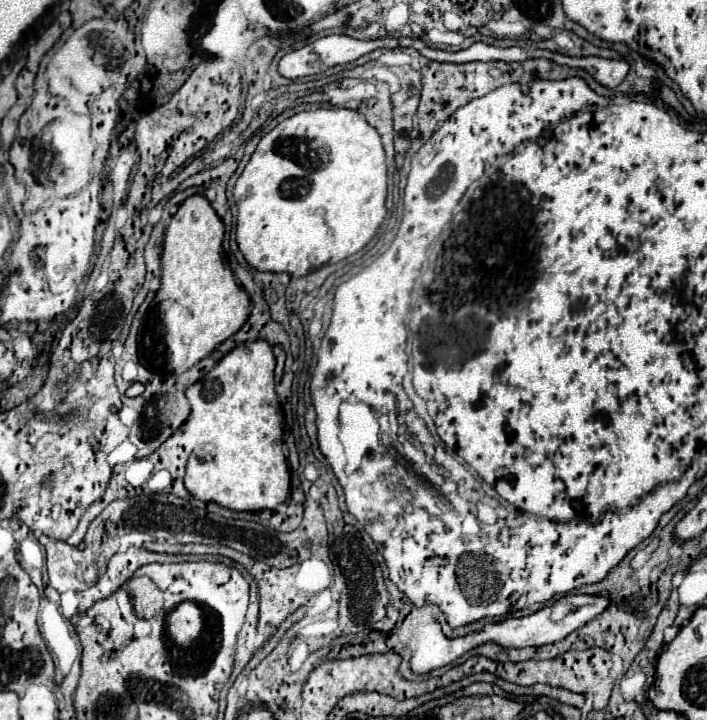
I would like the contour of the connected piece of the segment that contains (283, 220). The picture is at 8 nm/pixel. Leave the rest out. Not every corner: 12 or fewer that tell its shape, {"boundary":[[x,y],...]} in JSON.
{"boundary":[[357,110],[299,112],[233,188],[237,244],[305,276],[387,216]]}

